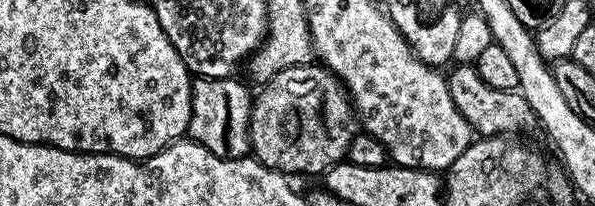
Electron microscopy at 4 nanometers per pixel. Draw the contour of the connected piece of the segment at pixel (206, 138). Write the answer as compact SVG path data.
M195 78L190 85L192 113L190 114L189 138L204 149L216 153L221 159L244 159L250 150L250 109L252 91L238 80Z

